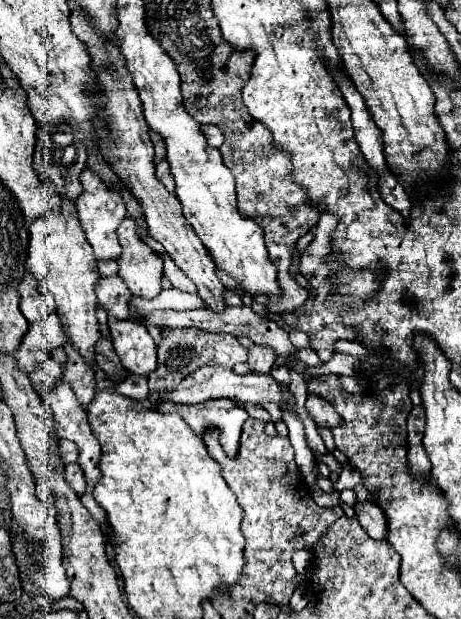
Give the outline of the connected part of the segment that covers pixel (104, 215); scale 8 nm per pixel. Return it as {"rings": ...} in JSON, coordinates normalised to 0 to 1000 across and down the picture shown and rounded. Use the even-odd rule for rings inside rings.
{"rings":[[[184,275],[184,281],[176,281],[176,297],[184,304],[184,310],[167,320],[163,333],[167,333],[167,349],[171,349],[171,359],[184,372],[184,381],[193,388],[193,394],[202,397],[206,404],[206,417],[210,420],[254,420],[262,414],[262,394],[258,394],[258,384],[254,384],[254,365],[271,355],[275,349],[275,336],[262,323],[262,317],[254,313],[241,313],[228,297],[219,294],[219,288],[202,278],[202,275]]]}

